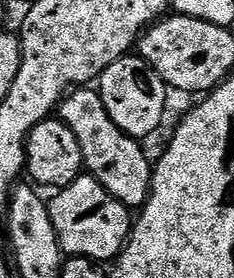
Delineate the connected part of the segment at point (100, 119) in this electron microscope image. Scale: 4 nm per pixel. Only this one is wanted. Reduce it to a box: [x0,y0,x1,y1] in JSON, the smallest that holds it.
[57,85,152,209]

